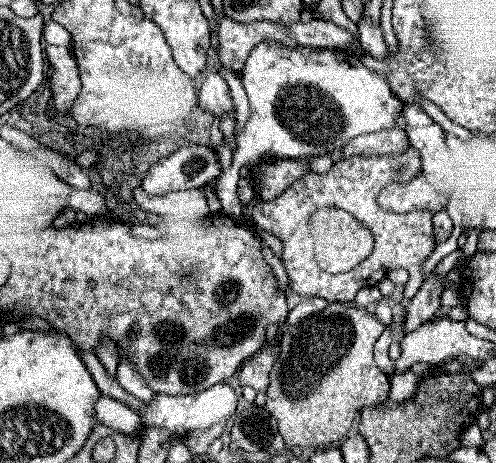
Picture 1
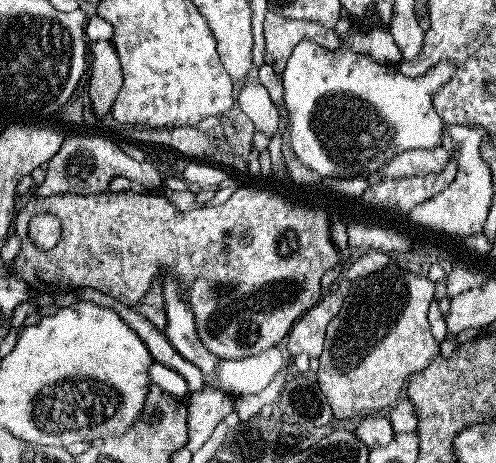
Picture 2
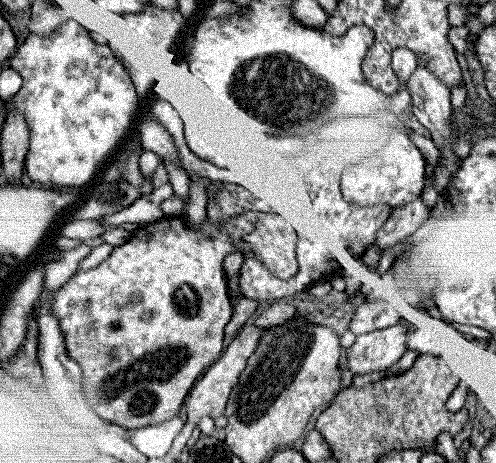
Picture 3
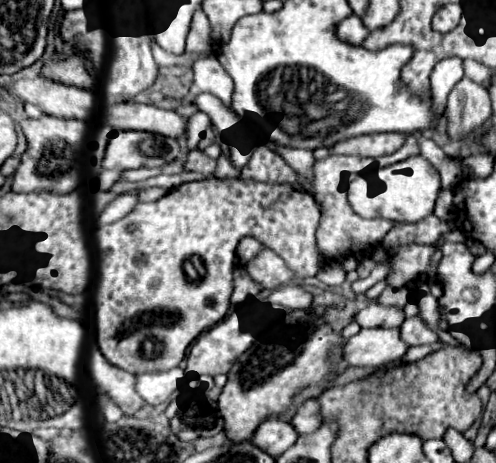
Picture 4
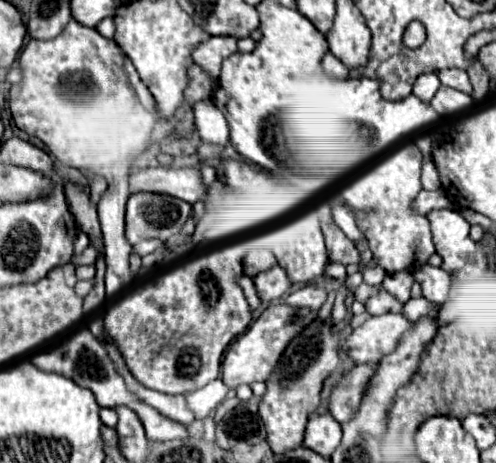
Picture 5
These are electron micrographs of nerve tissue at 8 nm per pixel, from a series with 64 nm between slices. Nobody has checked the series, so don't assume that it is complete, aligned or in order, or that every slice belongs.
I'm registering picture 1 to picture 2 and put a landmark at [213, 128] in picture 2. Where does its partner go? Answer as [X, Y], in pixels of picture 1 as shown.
[171, 132]

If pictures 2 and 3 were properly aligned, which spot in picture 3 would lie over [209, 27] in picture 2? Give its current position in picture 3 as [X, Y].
[127, 73]

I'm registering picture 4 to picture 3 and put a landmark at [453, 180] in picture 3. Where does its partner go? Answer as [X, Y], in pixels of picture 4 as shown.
[467, 201]

